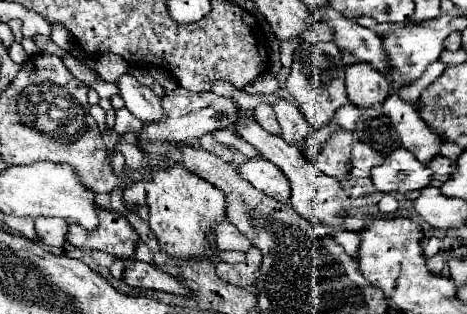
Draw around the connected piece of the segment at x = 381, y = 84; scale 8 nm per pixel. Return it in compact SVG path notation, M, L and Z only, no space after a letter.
M354 62L346 66L346 90L352 104L368 108L376 102L384 102L390 82L370 64Z

